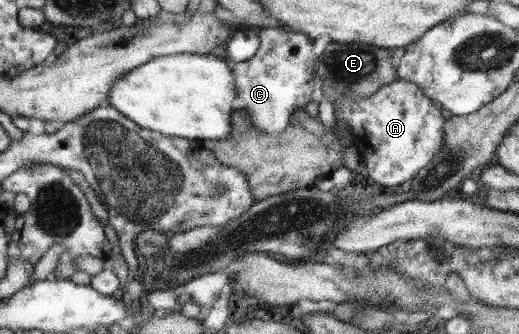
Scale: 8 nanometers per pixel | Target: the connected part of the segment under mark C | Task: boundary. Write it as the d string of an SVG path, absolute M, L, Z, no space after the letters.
M271 27L260 29L258 39L259 48L249 60L233 62L225 57L224 62L232 69L237 84L239 109L249 116L253 128L275 137L287 127L289 116L311 101L317 57L313 54L313 39L305 33Z

